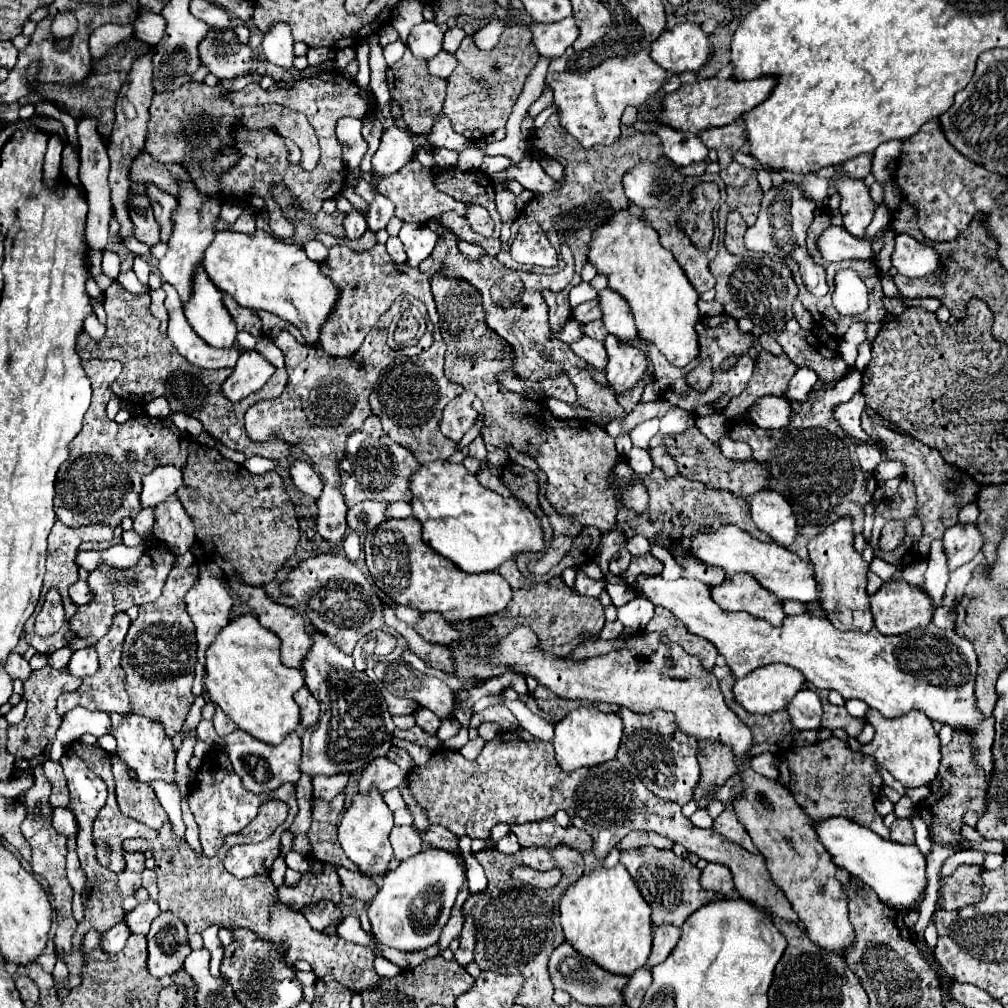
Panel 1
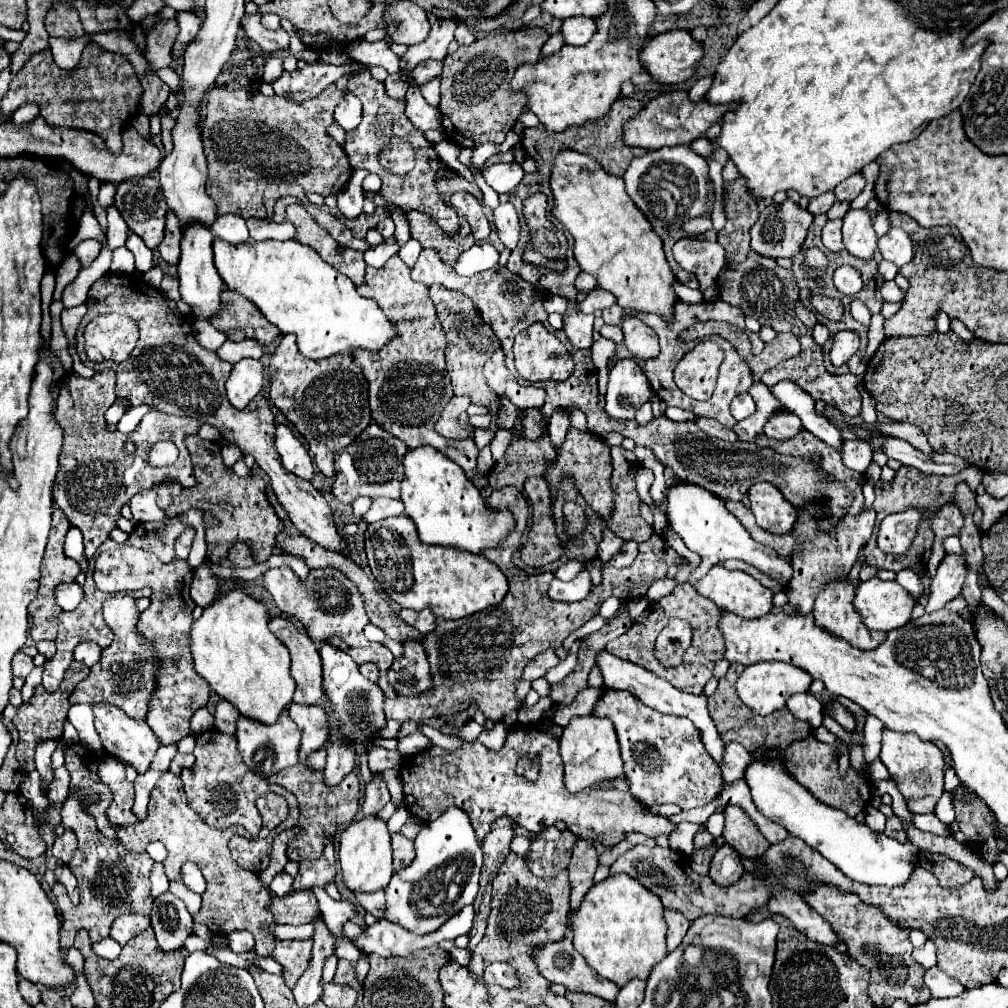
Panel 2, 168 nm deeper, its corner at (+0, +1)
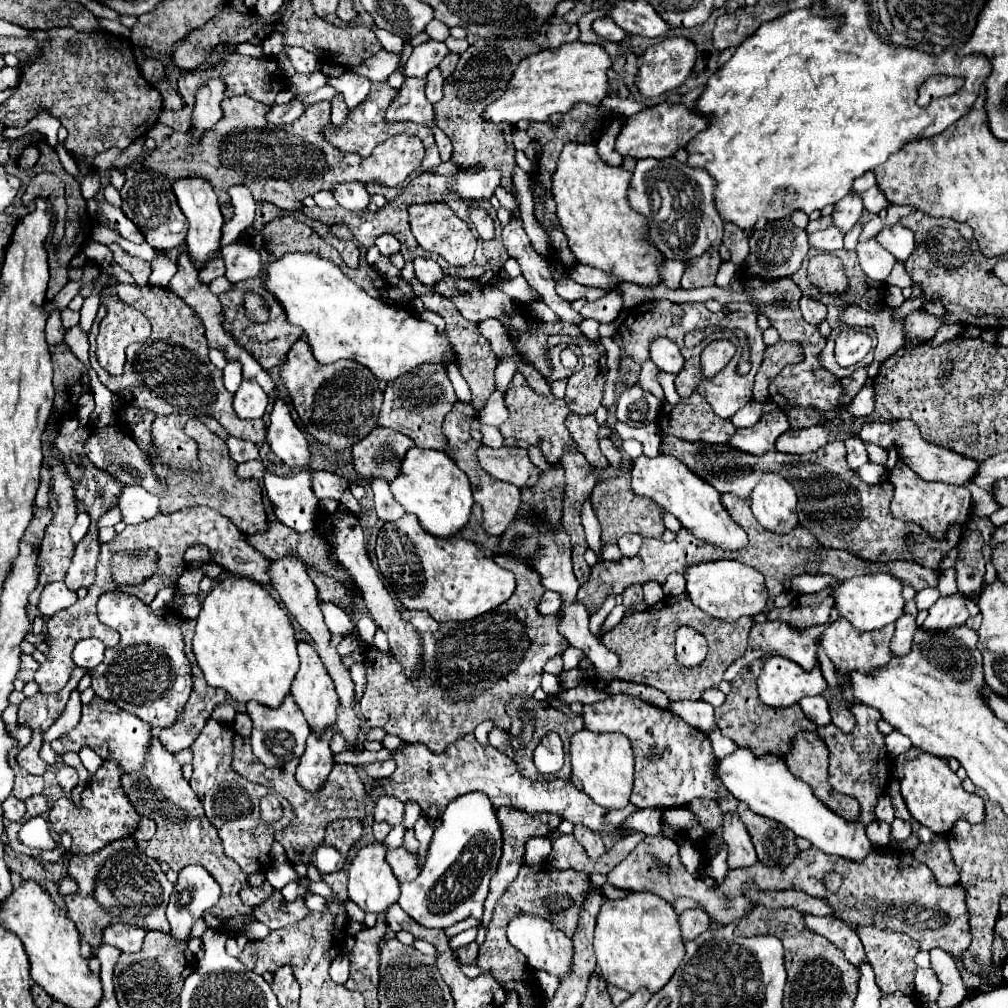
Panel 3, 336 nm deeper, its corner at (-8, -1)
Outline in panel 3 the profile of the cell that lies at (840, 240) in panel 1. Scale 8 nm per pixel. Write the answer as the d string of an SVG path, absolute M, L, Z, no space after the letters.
M831 225L823 231L817 231L813 235L809 235L809 243L811 247L817 247L821 251L829 251L829 253L835 253L839 249L843 249L843 233L839 231L839 227Z

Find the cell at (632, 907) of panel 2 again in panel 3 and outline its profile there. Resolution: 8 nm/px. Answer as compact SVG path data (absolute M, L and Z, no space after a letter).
M629 891L621 899L605 899L597 915L593 947L599 973L607 983L629 993L639 987L647 987L651 993L659 991L673 977L685 955L677 913L663 897L651 891Z

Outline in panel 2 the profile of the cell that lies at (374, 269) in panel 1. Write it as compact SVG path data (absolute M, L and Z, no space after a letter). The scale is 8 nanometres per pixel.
M393 255L383 269L367 267L365 281L357 287L357 291L359 295L377 301L383 313L389 319L395 319L399 327L399 337L379 353L369 353L363 349L351 353L353 361L363 369L363 375L369 383L369 405L373 421L397 439L405 441L409 449L431 445L453 459L465 473L473 473L477 469L479 455L475 441L451 441L443 439L435 431L435 421L441 415L441 407L445 407L453 397L453 387L443 357L445 335L433 301L429 299L427 285L413 281L411 269L397 255Z

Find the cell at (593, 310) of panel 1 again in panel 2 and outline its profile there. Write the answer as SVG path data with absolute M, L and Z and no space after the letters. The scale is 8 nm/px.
M595 289L595 291L587 293L587 297L579 303L579 309L581 309L583 313L593 313L593 311L597 311L597 309L603 311L603 309L607 309L607 307L611 307L611 305L615 305L615 295L603 291L603 289Z

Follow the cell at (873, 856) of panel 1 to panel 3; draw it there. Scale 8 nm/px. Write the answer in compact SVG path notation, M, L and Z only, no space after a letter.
M737 749L731 757L717 761L717 777L729 789L729 793L737 801L745 801L753 813L779 821L787 825L797 837L811 841L813 847L827 855L837 855L855 863L861 863L873 853L877 847L867 837L865 827L859 821L845 821L837 813L833 813L827 805L823 805L811 791L811 787L799 781L785 765L781 757L775 755L753 755L749 749Z

